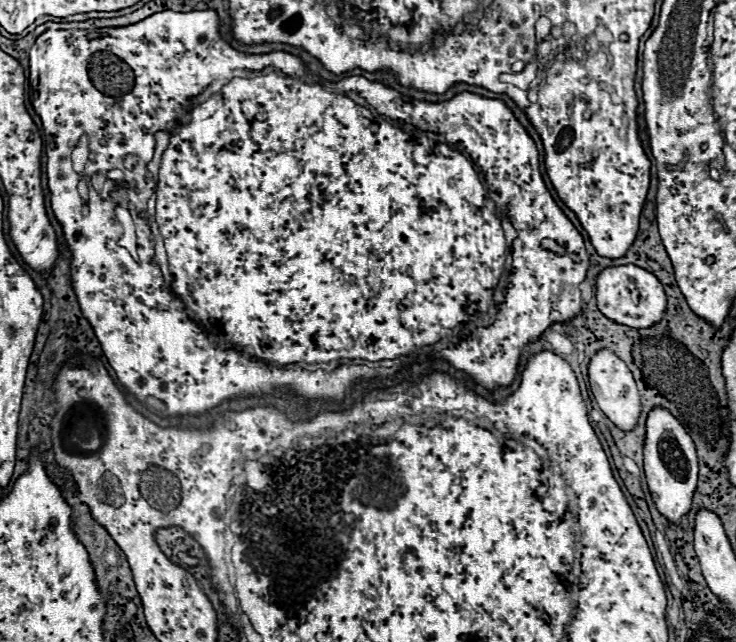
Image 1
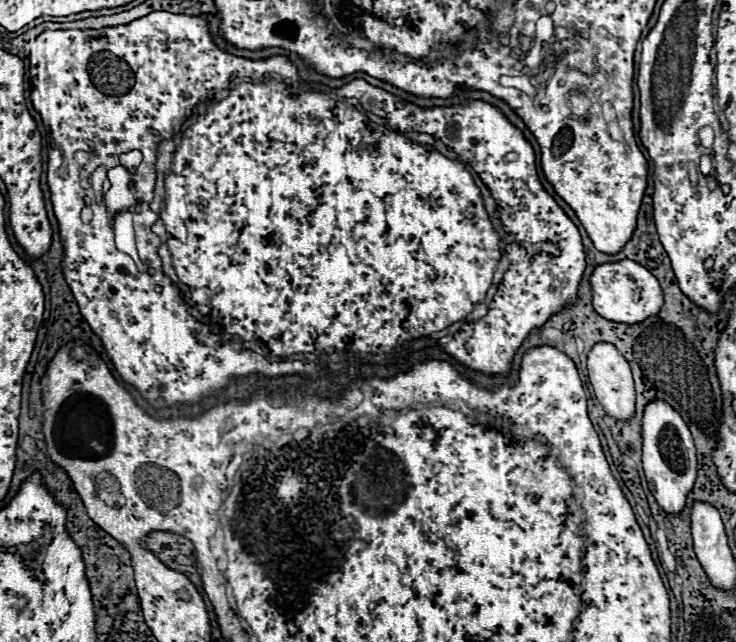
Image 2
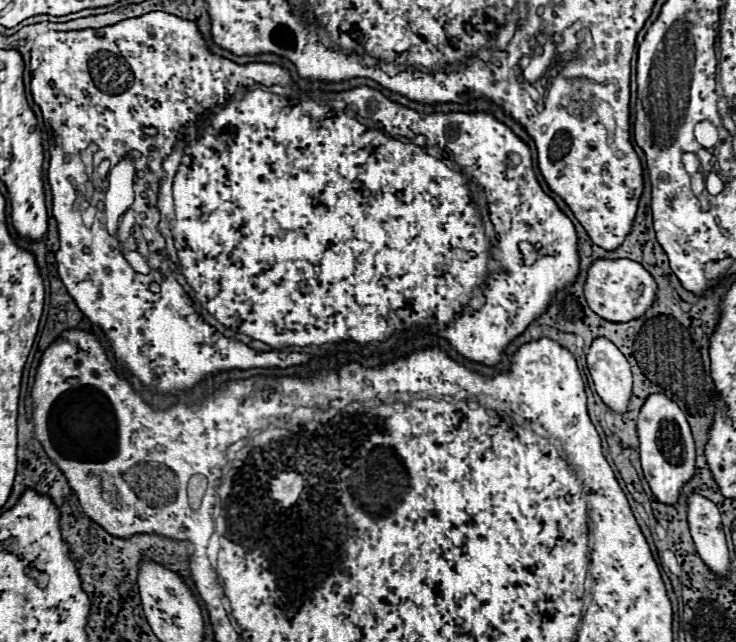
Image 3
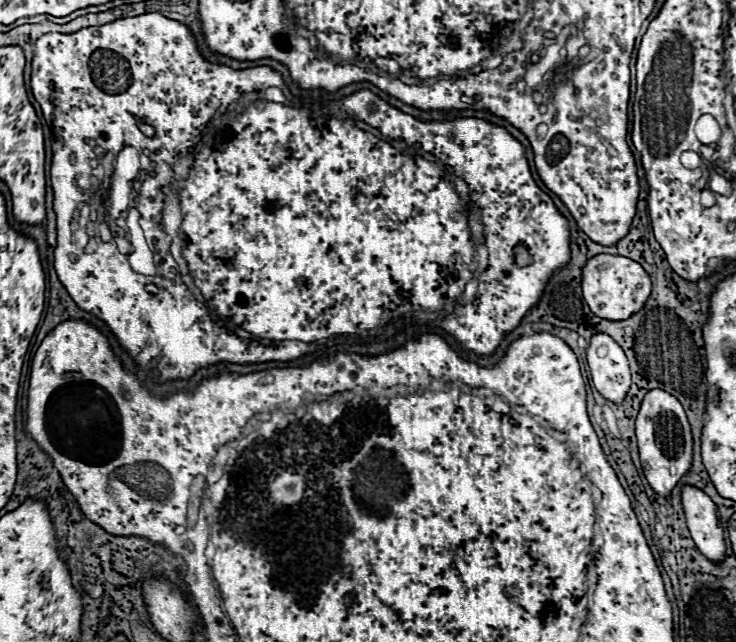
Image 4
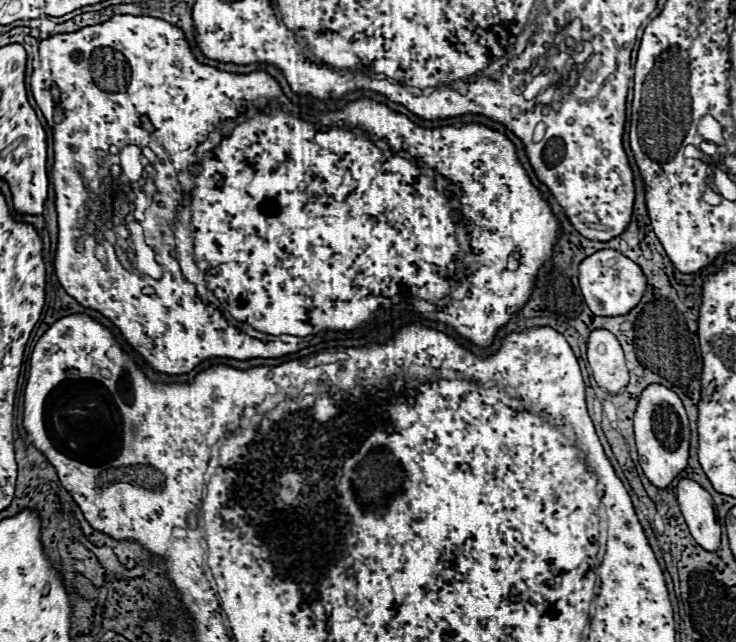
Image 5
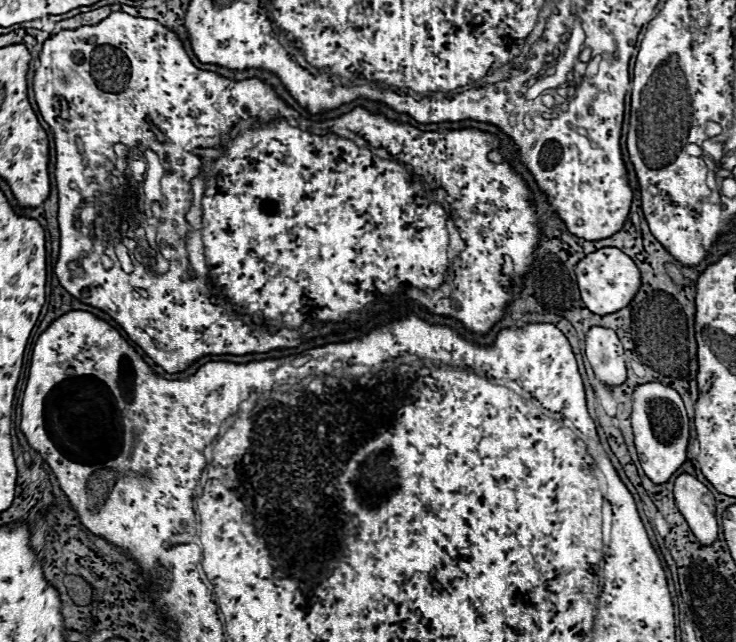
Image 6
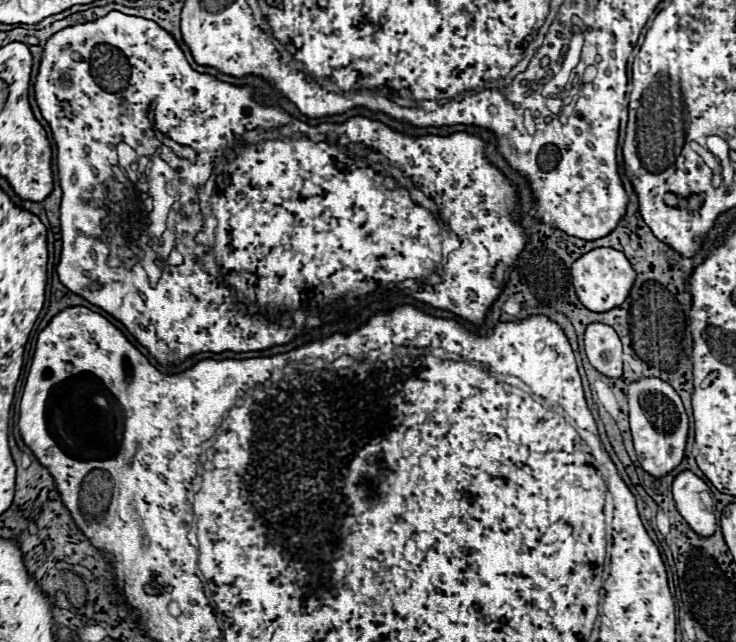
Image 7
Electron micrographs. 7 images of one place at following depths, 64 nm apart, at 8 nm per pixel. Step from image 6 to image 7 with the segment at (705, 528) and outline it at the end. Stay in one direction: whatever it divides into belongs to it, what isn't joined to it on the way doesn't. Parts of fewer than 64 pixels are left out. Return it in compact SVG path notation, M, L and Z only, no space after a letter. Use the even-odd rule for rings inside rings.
M682 472L672 482L672 492L676 500L676 508L682 518L690 524L690 528L702 536L710 538L716 532L716 516L714 516L714 498L704 480L700 480L692 472Z

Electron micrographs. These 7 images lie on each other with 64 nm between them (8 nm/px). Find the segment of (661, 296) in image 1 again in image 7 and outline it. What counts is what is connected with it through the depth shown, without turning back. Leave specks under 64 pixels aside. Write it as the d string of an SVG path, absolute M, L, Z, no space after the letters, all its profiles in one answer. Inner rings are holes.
M596 248L584 254L580 260L576 260L576 264L572 264L572 278L574 278L576 294L588 310L608 312L612 308L618 308L628 298L630 288L634 286L636 280L636 270L620 250Z

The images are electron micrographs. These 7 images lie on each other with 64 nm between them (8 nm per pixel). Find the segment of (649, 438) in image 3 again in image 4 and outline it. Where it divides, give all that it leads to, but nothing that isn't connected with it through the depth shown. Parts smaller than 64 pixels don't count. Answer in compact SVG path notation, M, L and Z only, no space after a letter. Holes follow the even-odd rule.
M652 390L644 396L638 418L636 418L636 436L640 462L644 468L644 476L652 490L668 498L682 476L686 476L692 468L692 434L690 424L686 420L686 412L682 404L664 390Z

